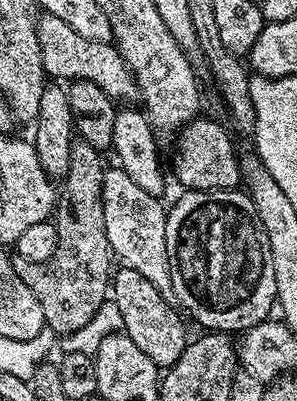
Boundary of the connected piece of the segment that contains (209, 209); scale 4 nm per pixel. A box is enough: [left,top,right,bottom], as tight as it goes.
[165,190,277,334]

